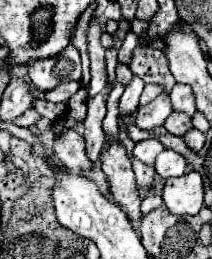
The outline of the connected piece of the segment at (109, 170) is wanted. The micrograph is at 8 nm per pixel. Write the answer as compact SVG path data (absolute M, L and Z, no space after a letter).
M111 139L111 143L103 147L99 159L101 159L101 169L109 179L109 189L115 197L115 203L127 211L129 219L133 221L139 219L141 199L139 199L139 191L135 185L135 175L131 169L133 165L131 165L129 153L117 139Z

